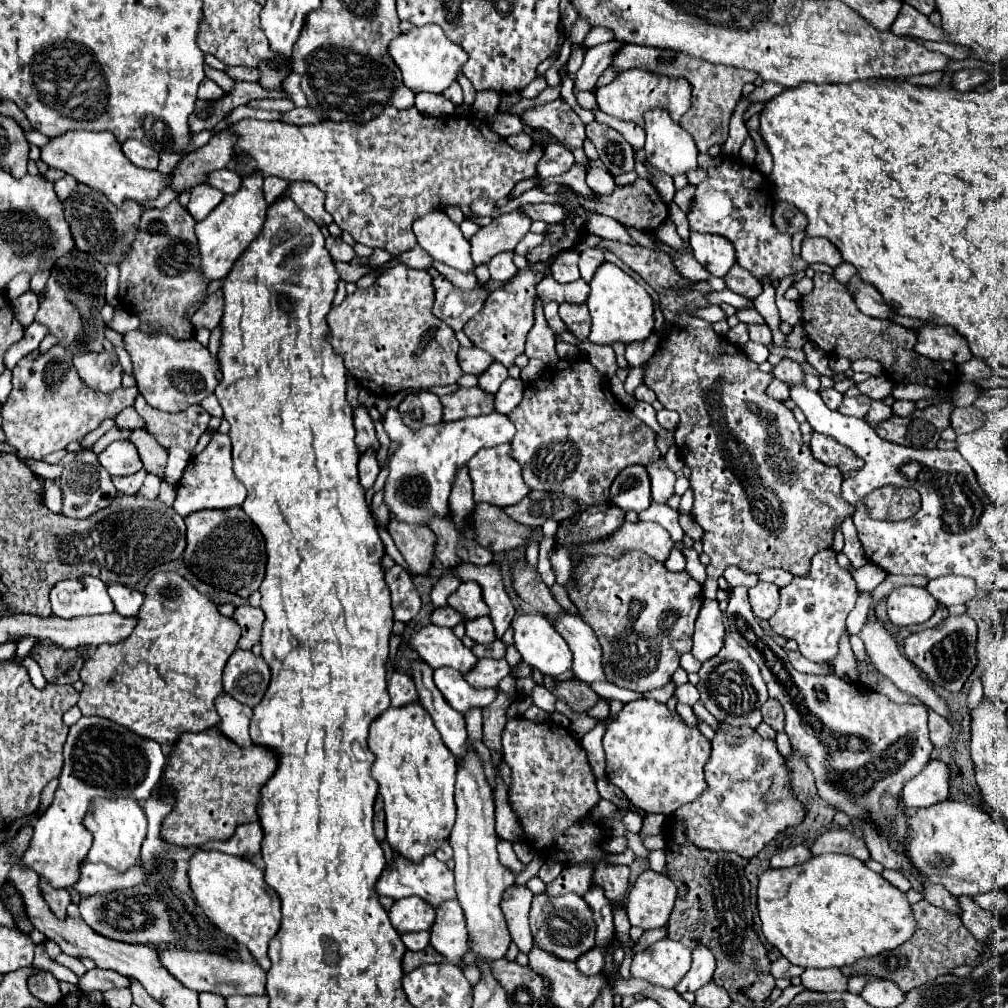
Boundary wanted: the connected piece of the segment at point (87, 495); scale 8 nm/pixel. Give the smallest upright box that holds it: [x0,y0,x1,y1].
[59,450,117,520]

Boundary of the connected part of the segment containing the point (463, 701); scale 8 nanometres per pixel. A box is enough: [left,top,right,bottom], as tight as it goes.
[433,668,497,714]

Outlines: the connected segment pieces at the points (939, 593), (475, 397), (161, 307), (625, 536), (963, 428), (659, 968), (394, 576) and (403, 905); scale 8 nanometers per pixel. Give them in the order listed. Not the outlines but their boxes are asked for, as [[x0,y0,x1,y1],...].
[[927,576,977,606],[441,388,493,422],[119,200,207,338],[581,522,675,562],[951,406,985,436],[633,938,691,988],[385,566,421,622],[389,896,435,932]]

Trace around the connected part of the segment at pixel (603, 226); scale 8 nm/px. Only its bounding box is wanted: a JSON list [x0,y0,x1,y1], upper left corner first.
[577,204,637,246]

